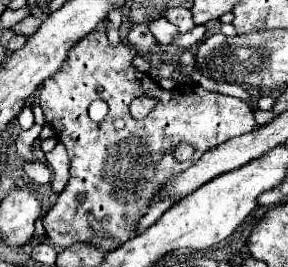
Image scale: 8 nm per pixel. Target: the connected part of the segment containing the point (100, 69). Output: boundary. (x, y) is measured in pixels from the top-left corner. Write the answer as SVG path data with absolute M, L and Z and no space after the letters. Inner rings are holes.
M98 28L82 38L82 42L68 52L60 72L44 80L38 88L44 116L70 156L70 180L58 196L58 202L44 216L44 228L56 246L68 248L76 242L92 242L102 248L116 248L116 244L132 236L128 230L134 226L134 210L148 206L148 200L166 176L180 174L204 152L260 126L254 118L254 110L238 98L206 92L198 84L178 84L172 90L162 90L158 82L132 66L134 56L136 50L128 44L110 48L106 30ZM68 70L78 74L78 78L62 76L62 72ZM98 86L104 88L102 94L96 92ZM138 96L158 100L154 110L142 120L132 118L128 110L130 102ZM94 98L102 98L110 108L102 122L88 118L88 106ZM178 142L190 142L196 148L192 160L178 164L172 158L172 148ZM78 196L84 198L78 200Z

